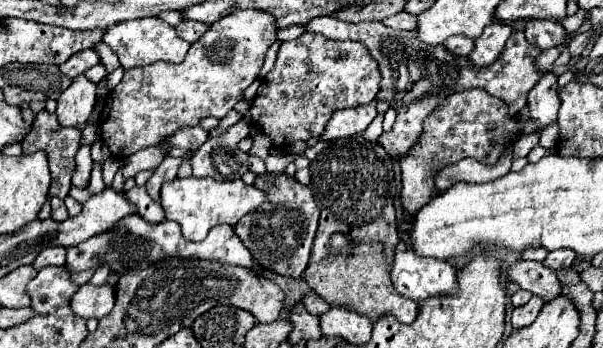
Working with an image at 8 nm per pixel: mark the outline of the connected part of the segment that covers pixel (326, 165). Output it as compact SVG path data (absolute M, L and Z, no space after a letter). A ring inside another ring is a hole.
M353 136L335 140L311 162L309 170L311 190L317 206L321 206L321 218L303 278L331 306L345 306L371 320L395 316L399 322L411 324L419 314L419 304L397 294L391 282L391 254L395 254L399 244L399 232L395 224L395 172L389 154L379 144ZM333 232L343 232L357 242L357 252L351 258L337 256L329 260L329 256L325 256L327 240Z

